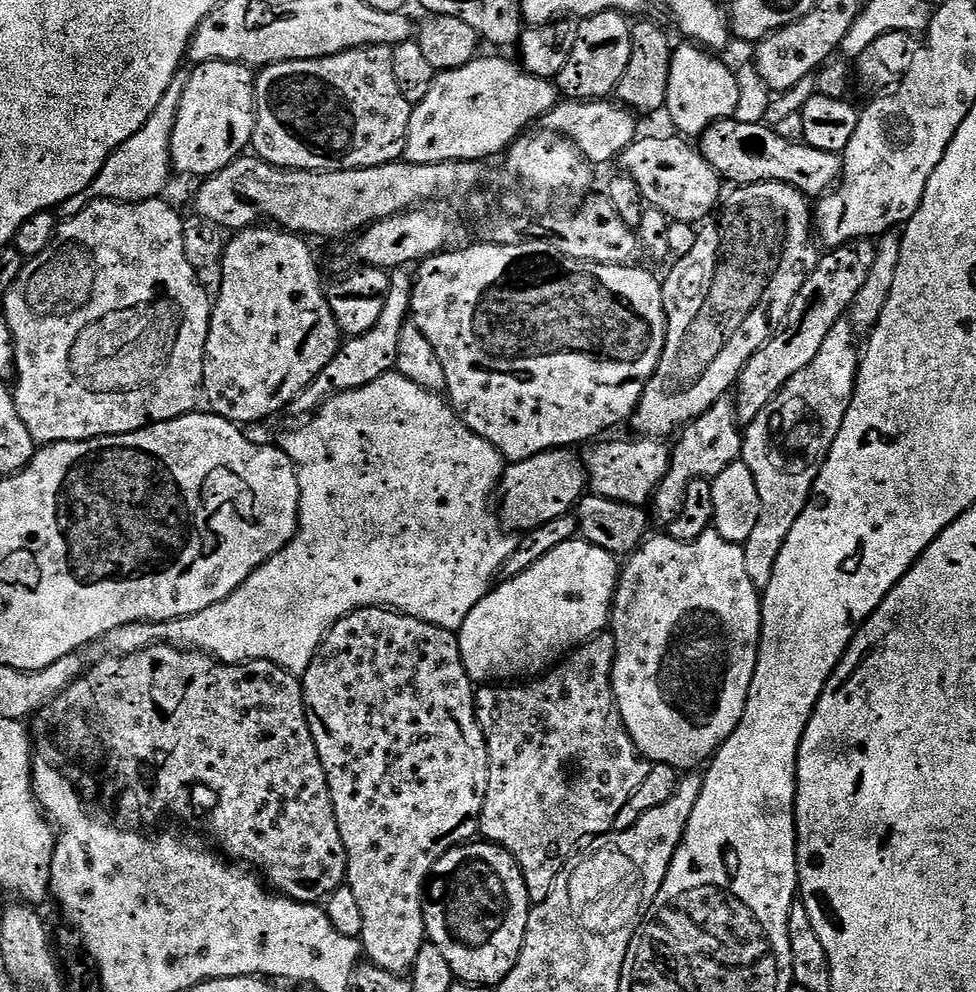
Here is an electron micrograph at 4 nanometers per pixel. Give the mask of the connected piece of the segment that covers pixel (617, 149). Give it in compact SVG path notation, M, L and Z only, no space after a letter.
M612 98L603 100L565 99L558 102L542 121L543 131L565 136L593 166L619 161L620 155L638 138L636 132L637 113Z

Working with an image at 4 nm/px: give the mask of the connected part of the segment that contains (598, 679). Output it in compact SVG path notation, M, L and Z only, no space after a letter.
M605 630L589 640L587 644L580 645L551 670L529 679L527 682L516 682L511 686L480 686L475 689L476 717L482 726L488 747L488 789L486 790L486 802L480 811L479 835L487 843L505 848L516 859L524 875L528 899L533 905L546 902L546 898L550 898L557 880L560 879L573 859L572 851L584 839L587 841L589 838L606 836L615 829L618 814L622 814L622 806L626 806L626 802L630 802L630 798L638 790L638 786L642 786L642 782L646 782L646 774L650 767L649 761L645 760L640 751L636 749L628 733L625 713L622 708L620 712L619 706L616 705L618 692L612 687L612 670L616 667L616 657L616 639L612 636L611 631Z

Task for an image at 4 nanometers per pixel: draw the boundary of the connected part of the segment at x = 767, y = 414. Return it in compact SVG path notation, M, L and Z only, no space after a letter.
M847 319L838 321L834 330L826 334L826 342L822 342L818 358L814 358L814 362L810 362L806 370L798 370L798 374L794 374L794 378L790 378L790 382L786 382L786 386L768 403L766 410L762 410L762 414L758 414L758 418L754 418L754 422L743 429L742 463L750 470L756 482L758 515L748 534L748 541L743 541L742 547L746 554L746 570L750 573L750 580L761 590L767 588L770 574L774 574L774 562L778 562L778 554L782 554L782 546L786 538L790 538L794 522L798 522L802 510L808 505L814 482L850 410L850 402L856 389L856 374L860 370L862 359L861 349L856 349L856 335L857 329Z

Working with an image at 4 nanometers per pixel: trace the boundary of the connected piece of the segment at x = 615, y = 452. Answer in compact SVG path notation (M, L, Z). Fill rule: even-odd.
M631 438L596 442L583 453L591 495L610 498L614 502L644 506L655 497L656 487L666 478L672 453L660 438Z

